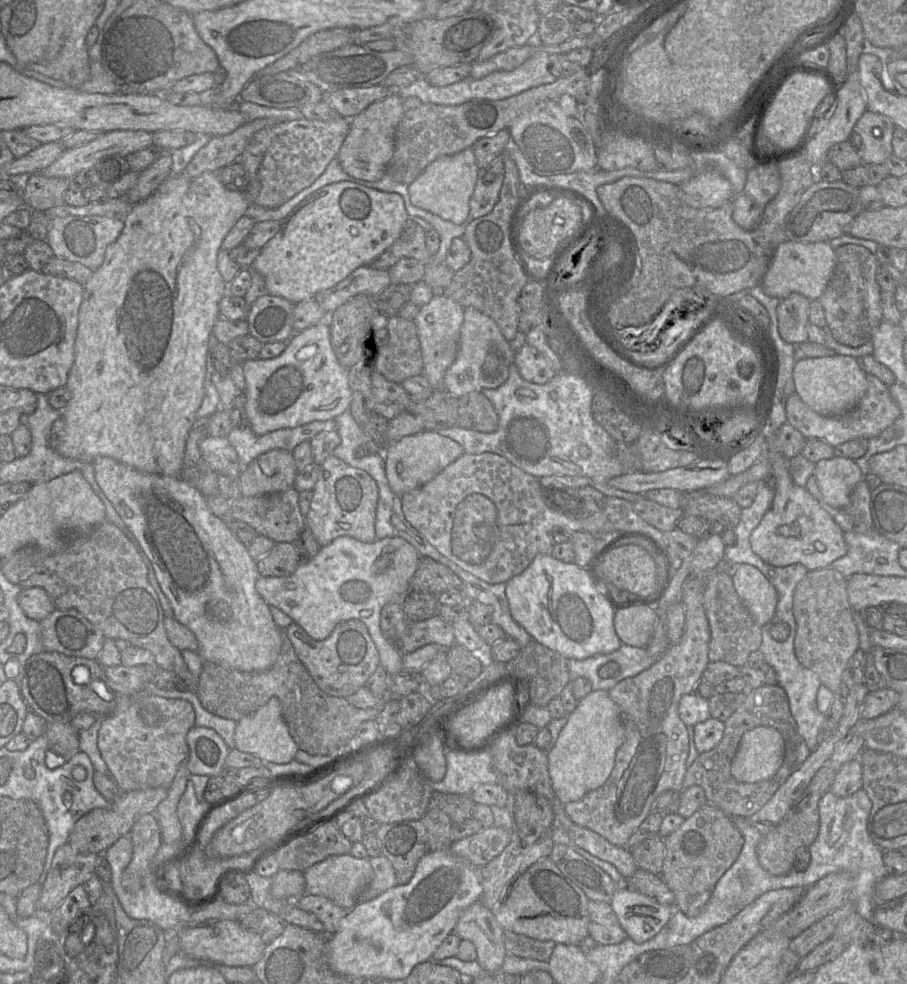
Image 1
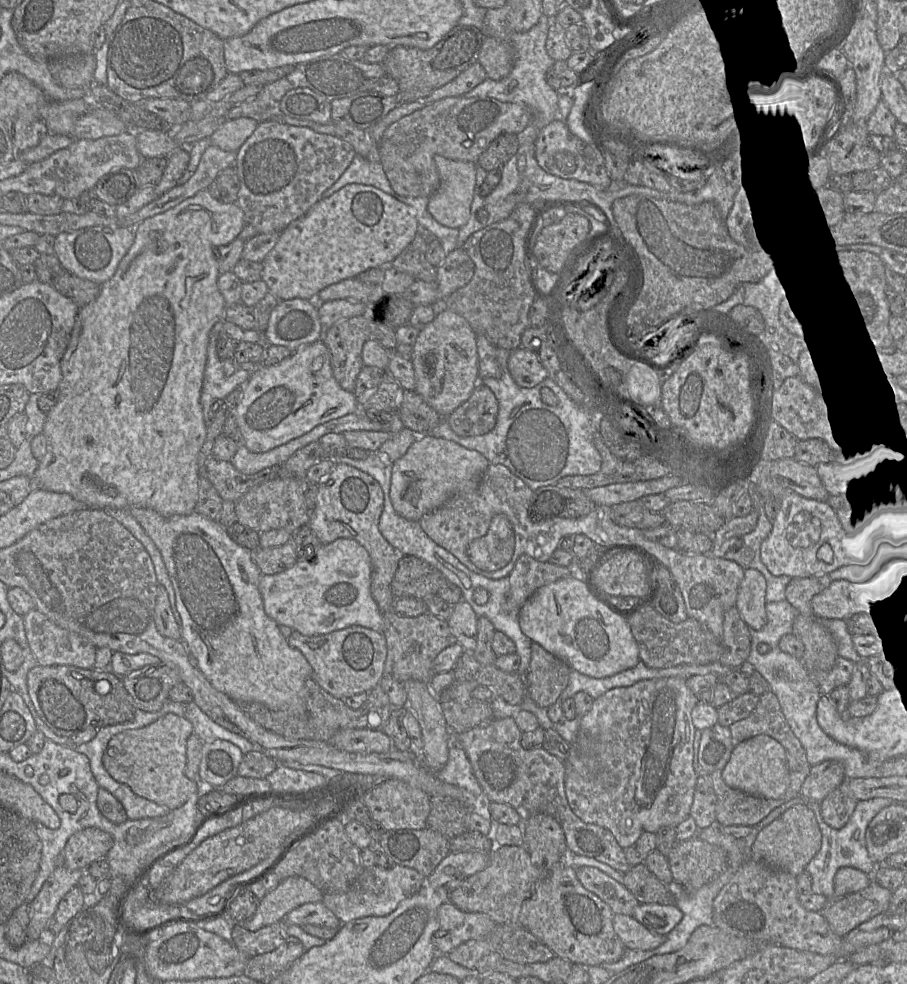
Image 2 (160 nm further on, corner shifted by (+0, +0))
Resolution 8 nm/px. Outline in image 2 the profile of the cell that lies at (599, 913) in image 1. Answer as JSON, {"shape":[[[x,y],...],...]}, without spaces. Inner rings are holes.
{"shape":[[[615,914],[613,927],[626,949],[653,950],[665,941],[665,936],[650,932],[632,916]]]}

